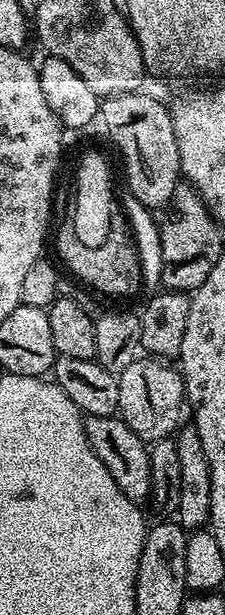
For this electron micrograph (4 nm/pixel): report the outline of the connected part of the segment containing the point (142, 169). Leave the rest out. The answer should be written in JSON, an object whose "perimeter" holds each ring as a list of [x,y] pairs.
{"perimeter":[[[145,93],[116,94],[106,98],[100,103],[99,116],[121,154],[126,191],[150,210],[161,210],[171,201],[180,183],[181,161],[172,111]]]}

